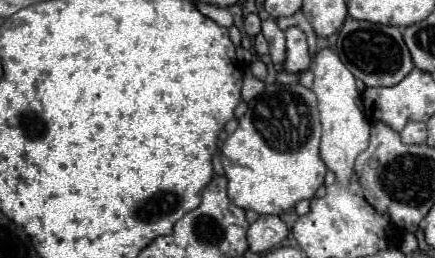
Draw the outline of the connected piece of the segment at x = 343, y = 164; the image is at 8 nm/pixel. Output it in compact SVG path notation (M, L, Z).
M328 47L318 51L314 57L312 73L314 73L312 91L318 97L318 111L320 111L320 123L322 123L320 155L322 155L322 161L326 163L326 167L336 173L338 181L342 185L348 185L358 153L368 147L370 121L366 119L364 111L360 109L362 99L356 89L356 79L346 69L346 65L340 61L338 53L334 53Z

